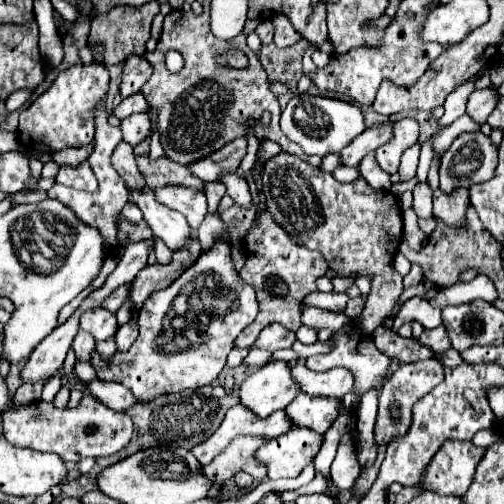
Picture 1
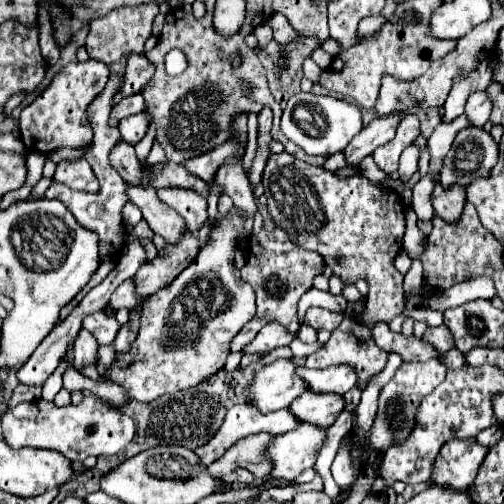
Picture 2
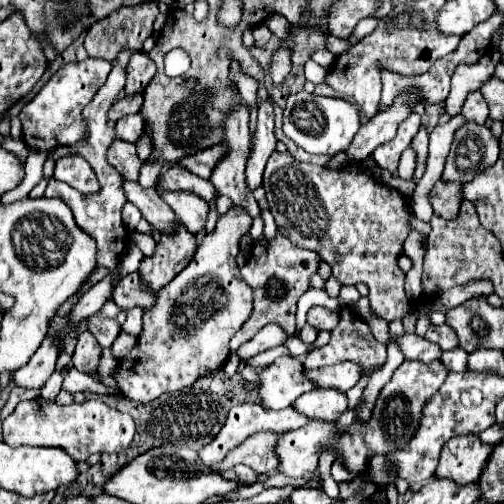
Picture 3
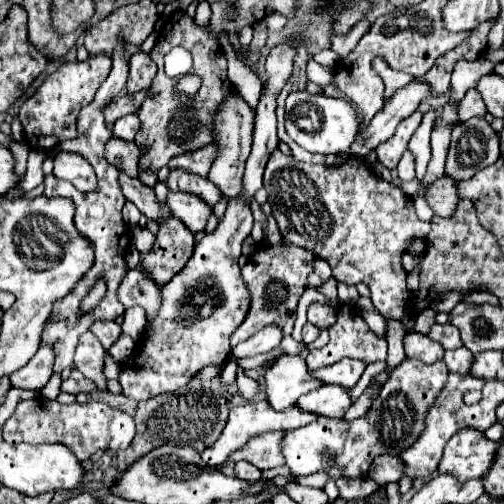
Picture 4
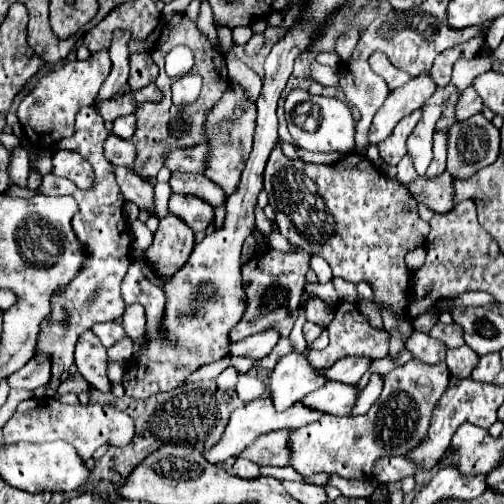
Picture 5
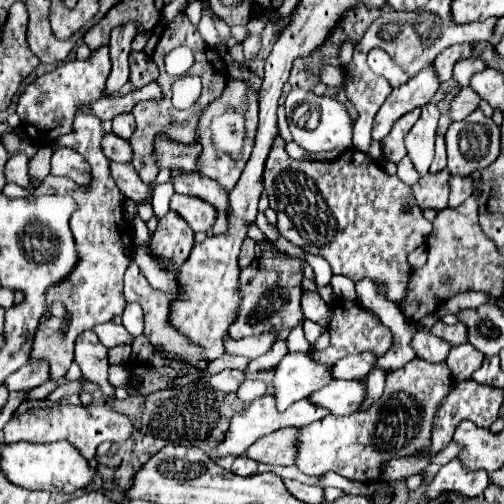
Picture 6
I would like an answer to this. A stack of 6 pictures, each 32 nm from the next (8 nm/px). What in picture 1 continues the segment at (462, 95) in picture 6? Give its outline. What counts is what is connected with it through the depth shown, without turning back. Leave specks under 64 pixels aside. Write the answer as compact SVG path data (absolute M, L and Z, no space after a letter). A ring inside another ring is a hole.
M484 88L484 90L474 90L470 94L470 100L468 100L468 116L480 124L486 122L486 118L490 116L490 112L496 108L500 96L496 96L496 92L492 88Z

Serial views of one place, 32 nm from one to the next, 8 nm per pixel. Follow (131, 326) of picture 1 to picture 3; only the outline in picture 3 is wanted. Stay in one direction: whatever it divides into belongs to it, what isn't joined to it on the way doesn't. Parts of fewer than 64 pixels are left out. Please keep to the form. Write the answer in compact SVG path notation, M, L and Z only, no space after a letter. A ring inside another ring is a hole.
M120 332L118 338L116 338L114 344L112 344L112 352L114 352L114 356L120 360L120 356L126 356L126 354L132 350L134 344L136 344L136 336L130 336L130 334L126 334L126 332Z

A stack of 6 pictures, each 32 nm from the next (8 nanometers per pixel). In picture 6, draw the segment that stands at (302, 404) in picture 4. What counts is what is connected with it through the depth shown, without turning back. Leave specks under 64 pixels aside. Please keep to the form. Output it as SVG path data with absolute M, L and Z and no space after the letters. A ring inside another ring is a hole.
M332 380L324 388L308 396L308 402L326 408L336 416L346 416L360 408L364 392L366 392L366 384L360 380L356 380L356 384L348 384L346 380Z

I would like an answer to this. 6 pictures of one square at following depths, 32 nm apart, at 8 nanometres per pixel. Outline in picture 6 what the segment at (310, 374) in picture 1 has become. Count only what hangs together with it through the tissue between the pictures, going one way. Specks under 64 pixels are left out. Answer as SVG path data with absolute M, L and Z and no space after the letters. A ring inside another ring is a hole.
M368 352L360 356L344 356L332 366L332 378L338 380L360 380L374 368L376 356L368 356Z

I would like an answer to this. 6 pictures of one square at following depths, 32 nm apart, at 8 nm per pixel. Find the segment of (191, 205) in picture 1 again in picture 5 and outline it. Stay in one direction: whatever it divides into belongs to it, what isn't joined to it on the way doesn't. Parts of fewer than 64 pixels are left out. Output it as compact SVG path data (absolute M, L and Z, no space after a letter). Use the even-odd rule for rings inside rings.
M172 194L168 208L172 214L184 220L194 232L204 232L210 220L214 218L214 210L208 202L188 194Z

